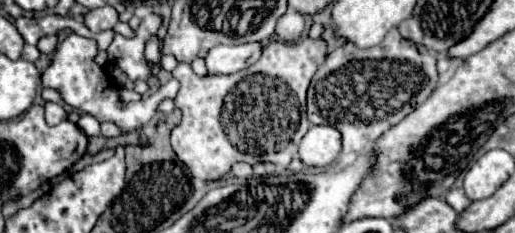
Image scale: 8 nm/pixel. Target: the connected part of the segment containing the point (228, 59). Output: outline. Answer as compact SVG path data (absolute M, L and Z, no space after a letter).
M245 44L245 46L215 46L205 56L207 72L213 76L235 74L239 70L249 68L261 56L261 44Z

